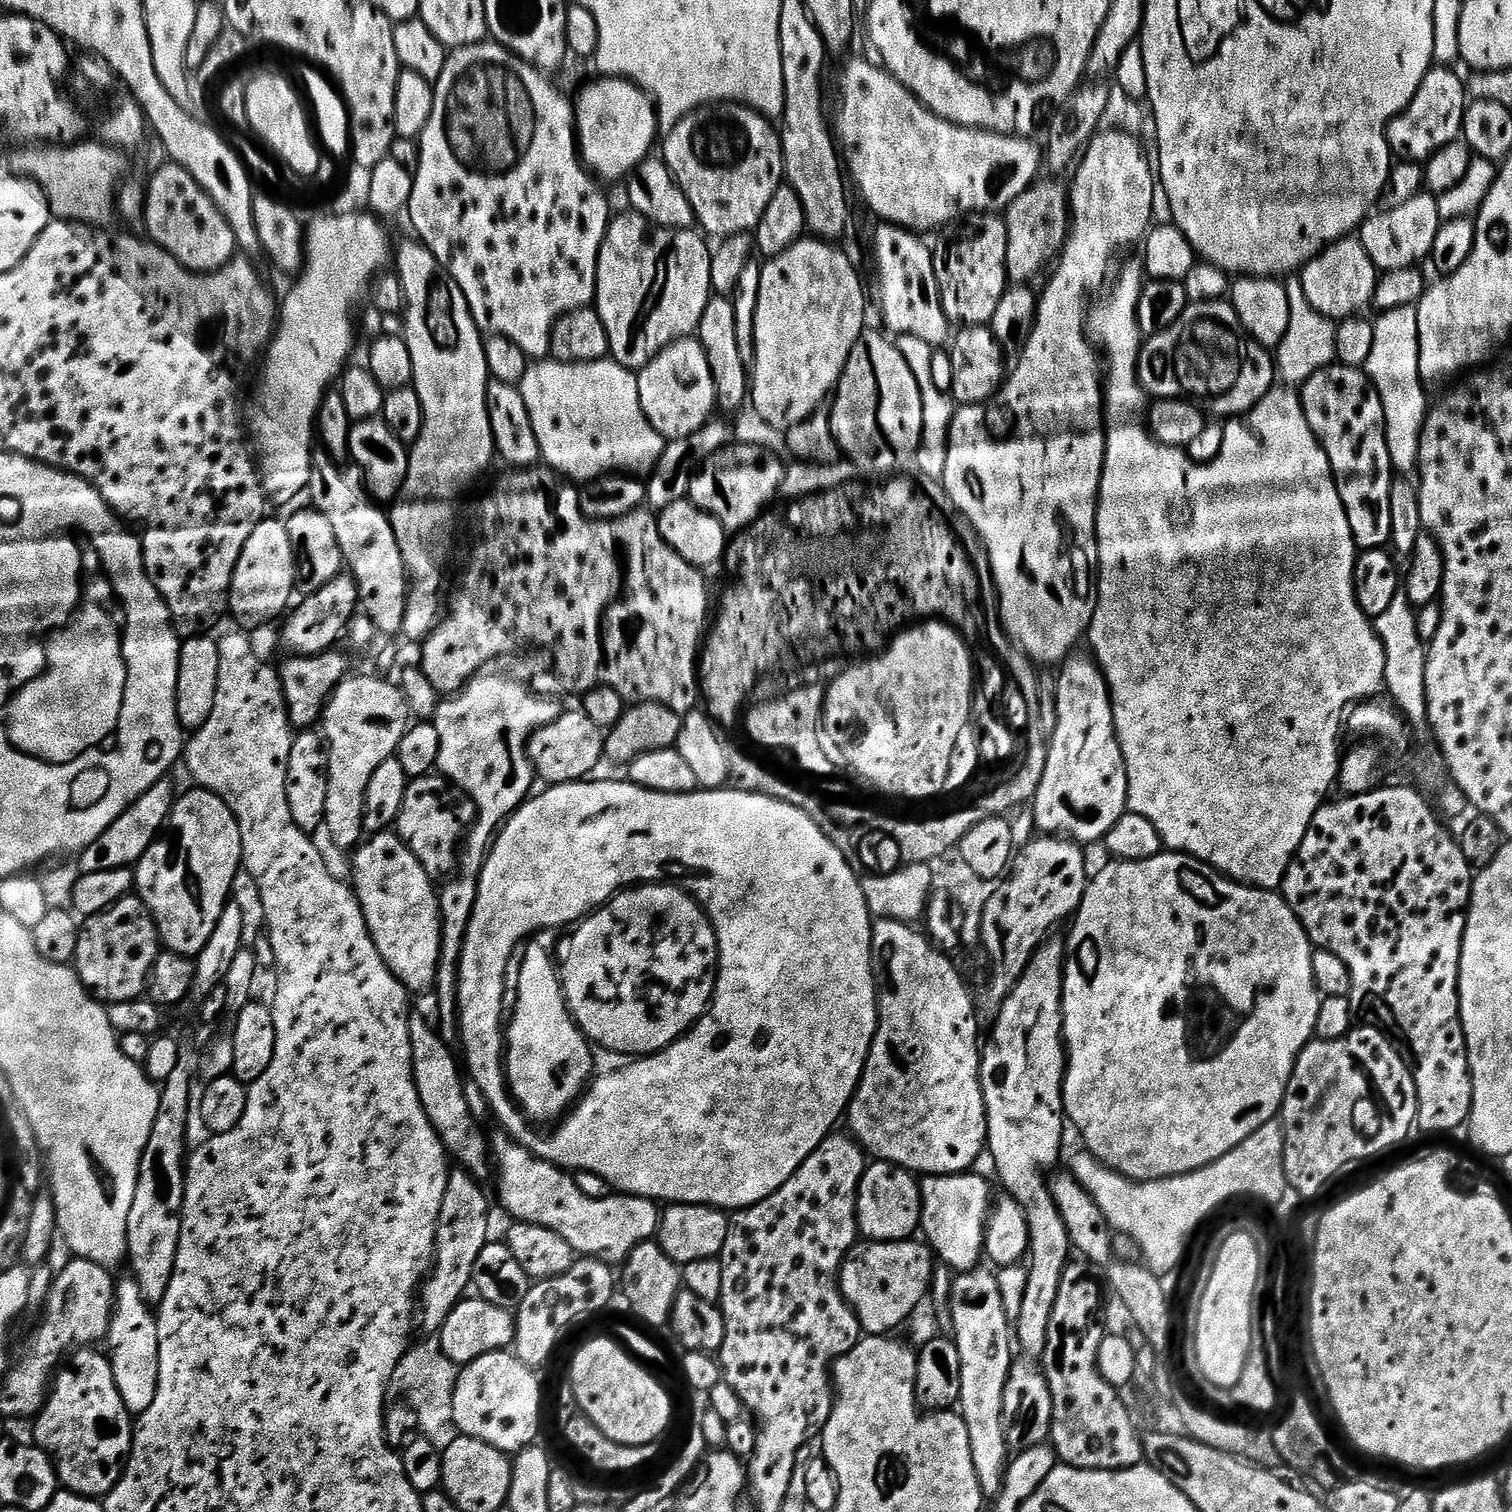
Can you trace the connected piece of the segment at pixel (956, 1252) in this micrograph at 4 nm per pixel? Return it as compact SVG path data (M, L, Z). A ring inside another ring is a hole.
M957 1174L925 1175L920 1186L920 1223L923 1239L937 1257L940 1256L954 1270L974 1269L981 1263L985 1251L986 1221L990 1215L988 1184L980 1176Z

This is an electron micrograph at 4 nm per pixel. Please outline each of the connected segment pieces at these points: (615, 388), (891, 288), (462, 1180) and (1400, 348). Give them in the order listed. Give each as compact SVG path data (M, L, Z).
M544 358L529 364L532 365L525 370L524 377L520 380L520 400L528 411L528 424L540 447L540 456L549 464L547 467L553 473L561 472L572 480L596 482L615 473L612 472L615 468L647 473L656 467L664 453L666 441L656 433L651 422L644 416L636 389L637 377L629 369L623 368L611 358L579 362Z
M880 226L884 228L880 228L876 232L876 272L880 275L880 312L885 316L886 319L892 320L892 328L896 332L901 332L904 336L913 336L916 340L921 340L924 344L940 344L936 346L944 346L949 343L950 340L950 332L948 336L948 331L950 331L950 325L948 323L948 319L946 318L946 314L942 310L942 302L940 301L940 284L936 281L936 271L934 270L934 266L932 265L932 253L933 249L931 247L928 248L923 244L921 237L919 235L913 234L907 228L898 228L895 226Z
M458 1168L449 1175L440 1202L440 1219L434 1232L436 1266L432 1276L425 1279L420 1296L434 1308L451 1310L467 1293L471 1285L475 1262L489 1243L488 1200L480 1191L479 1179L464 1168Z
M1415 305L1385 309L1374 322L1374 350L1363 371L1379 394L1384 408L1384 437L1393 467L1415 467L1419 463L1420 432L1428 413L1428 401L1422 392Z

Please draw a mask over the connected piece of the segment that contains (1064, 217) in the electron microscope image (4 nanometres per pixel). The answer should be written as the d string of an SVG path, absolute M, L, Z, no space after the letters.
M1041 179L1039 182L1026 189L1014 202L1009 204L1003 213L1002 219L1008 228L1008 245L1006 246L1006 270L1008 279L1013 285L1024 286L1029 282L1031 276L1036 276L1048 263L1059 257L1064 241L1067 240L1070 231L1070 196L1060 184L1055 184L1052 180Z

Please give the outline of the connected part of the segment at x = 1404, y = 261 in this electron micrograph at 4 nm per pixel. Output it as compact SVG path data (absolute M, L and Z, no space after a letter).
M1424 190L1419 196L1410 198L1410 202L1402 202L1402 206L1377 211L1371 218L1365 219L1358 229L1358 239L1363 255L1368 255L1381 273L1415 268L1421 263L1419 260L1427 261L1431 257L1441 223L1439 199Z

